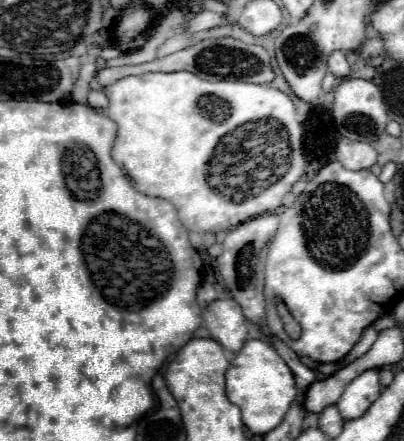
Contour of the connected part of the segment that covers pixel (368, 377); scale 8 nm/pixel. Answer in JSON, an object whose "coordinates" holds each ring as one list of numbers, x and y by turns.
{"coordinates":[[376,369,364,371,346,387,336,407,340,409,344,419,358,419,380,397,380,391,382,387,380,387,378,371]]}

